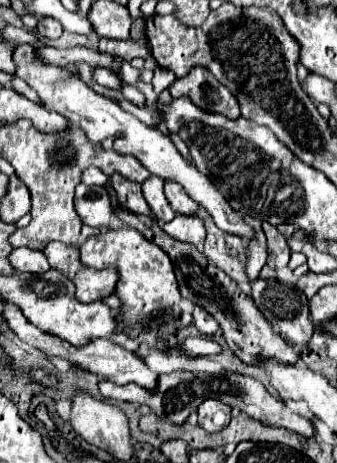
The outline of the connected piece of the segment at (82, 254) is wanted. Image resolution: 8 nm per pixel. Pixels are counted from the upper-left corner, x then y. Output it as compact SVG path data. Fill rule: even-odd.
M105 227L99 229L99 235L93 235L79 245L79 259L85 267L117 269L119 281L113 293L121 301L119 329L139 345L145 343L151 351L169 353L167 343L175 337L177 321L181 319L181 295L171 259L165 255L165 251L159 249L155 243L143 239L143 235L131 227ZM171 325L173 329L169 329L169 333L163 335L163 329Z

